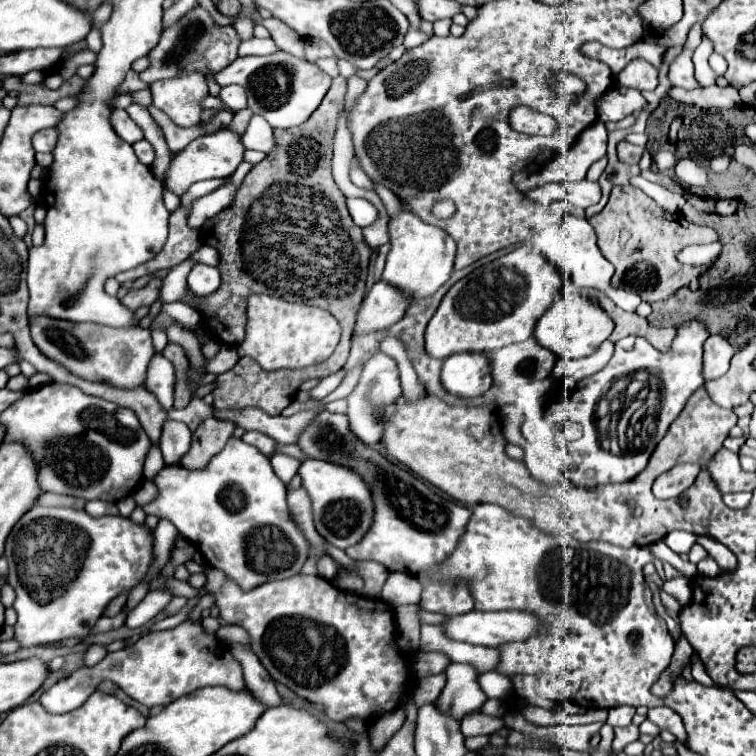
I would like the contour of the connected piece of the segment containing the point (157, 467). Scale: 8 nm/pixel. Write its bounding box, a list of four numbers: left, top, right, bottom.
[145,445,165,481]

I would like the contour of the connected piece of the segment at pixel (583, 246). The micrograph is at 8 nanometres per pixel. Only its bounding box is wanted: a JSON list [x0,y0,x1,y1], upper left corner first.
[531,215,642,312]

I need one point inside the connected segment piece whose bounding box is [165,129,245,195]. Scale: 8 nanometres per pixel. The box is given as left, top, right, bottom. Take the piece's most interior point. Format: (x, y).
(217, 155)

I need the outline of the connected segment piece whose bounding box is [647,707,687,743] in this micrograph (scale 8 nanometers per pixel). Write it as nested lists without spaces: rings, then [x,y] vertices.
[[[655,707],[655,709],[647,711],[647,719],[653,721],[655,725],[659,725],[661,729],[671,731],[681,743],[685,743],[685,739],[687,739],[685,727],[683,727],[683,723],[681,723],[681,719],[679,719],[679,715],[675,711],[671,711],[667,707]]]

